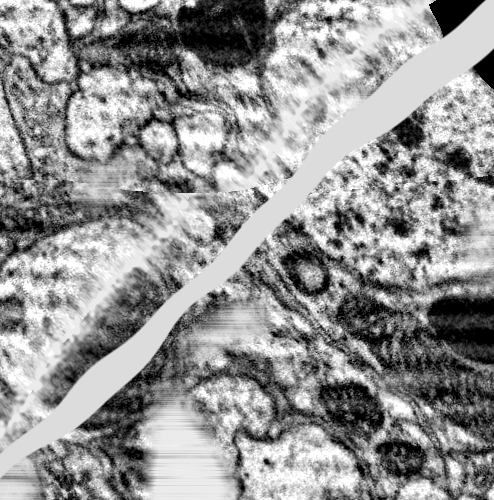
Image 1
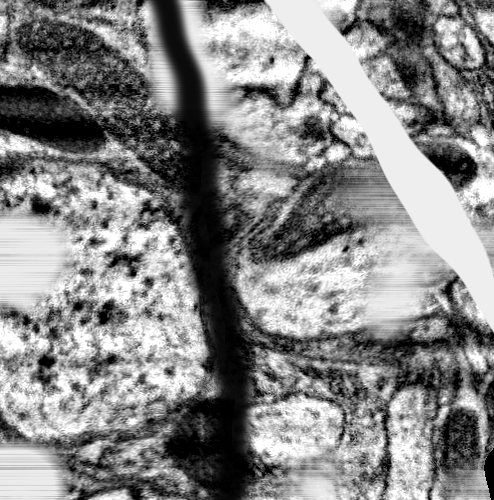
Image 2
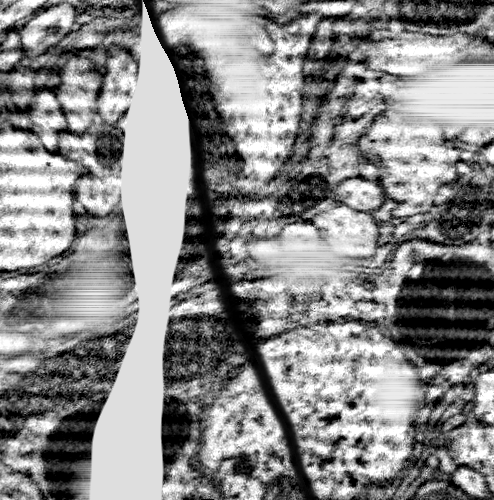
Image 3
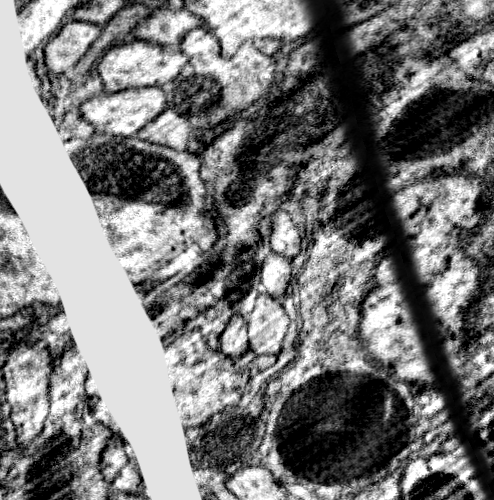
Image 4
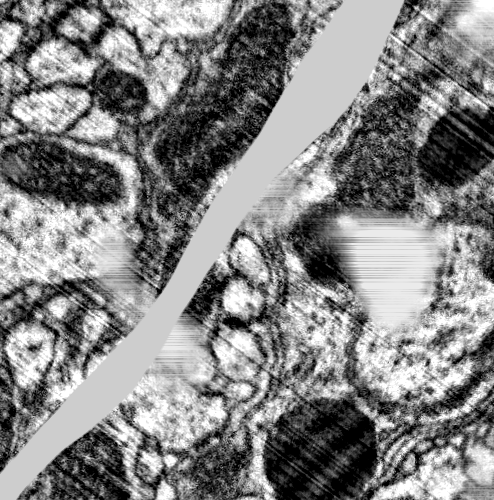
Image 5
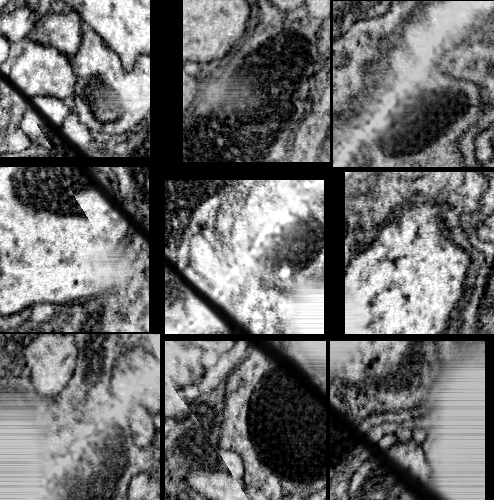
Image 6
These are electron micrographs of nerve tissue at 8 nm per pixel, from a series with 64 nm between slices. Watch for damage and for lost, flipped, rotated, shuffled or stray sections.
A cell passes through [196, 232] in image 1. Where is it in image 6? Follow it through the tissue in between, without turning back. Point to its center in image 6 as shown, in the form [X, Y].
[204, 260]

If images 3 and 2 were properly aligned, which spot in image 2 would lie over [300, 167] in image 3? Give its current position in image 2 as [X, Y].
[262, 337]

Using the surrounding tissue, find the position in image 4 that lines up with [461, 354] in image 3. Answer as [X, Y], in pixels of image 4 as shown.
[393, 442]

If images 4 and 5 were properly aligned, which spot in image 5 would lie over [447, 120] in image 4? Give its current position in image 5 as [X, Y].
[472, 136]

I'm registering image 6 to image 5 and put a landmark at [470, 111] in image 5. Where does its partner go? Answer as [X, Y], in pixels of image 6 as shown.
[441, 84]

